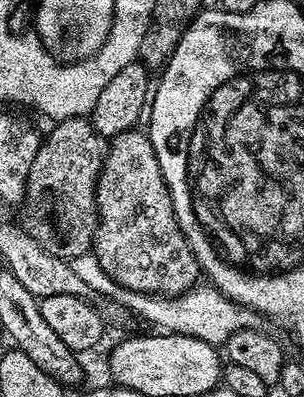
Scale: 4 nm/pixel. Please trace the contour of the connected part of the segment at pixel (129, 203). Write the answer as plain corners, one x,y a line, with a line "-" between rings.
131,130
113,137
109,141
106,149
106,160
102,163
102,169
98,171
98,189
96,190
96,202
98,203
98,232
94,235
94,247
92,255
100,262
102,269
121,285
122,288
129,289
130,292
148,292
156,296
178,296
182,292
187,292
189,288
195,287
200,280
200,269
198,259
192,254
188,242
178,225
178,219
172,206
172,198
168,186
164,182
164,174
160,174
160,162
156,158
156,150
152,146
149,135
145,131

